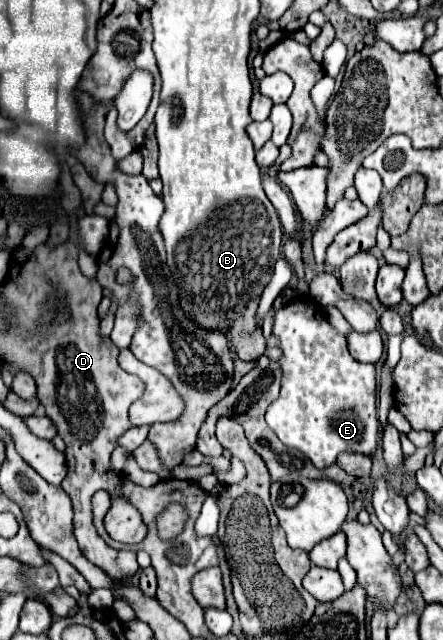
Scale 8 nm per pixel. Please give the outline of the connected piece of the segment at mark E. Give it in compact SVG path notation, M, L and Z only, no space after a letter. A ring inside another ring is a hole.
M302 298L290 302L286 308L276 312L274 334L280 338L280 348L284 356L282 364L282 390L278 400L274 400L266 410L266 422L274 434L290 448L304 452L316 468L328 468L344 452L356 452L364 456L374 456L378 446L380 422L376 416L376 370L372 364L362 364L354 360L346 348L346 338L324 318L324 310L318 302Z

